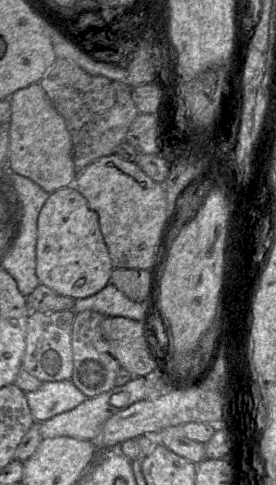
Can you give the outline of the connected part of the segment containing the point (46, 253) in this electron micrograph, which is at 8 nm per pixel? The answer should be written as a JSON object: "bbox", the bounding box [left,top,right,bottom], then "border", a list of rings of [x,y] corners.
{"bbox":[36,186,113,299],"border":[[[74,186],[63,187],[49,194],[37,220],[36,275],[39,283],[56,293],[81,299],[102,290],[111,281],[113,263],[99,226],[99,216]]]}

